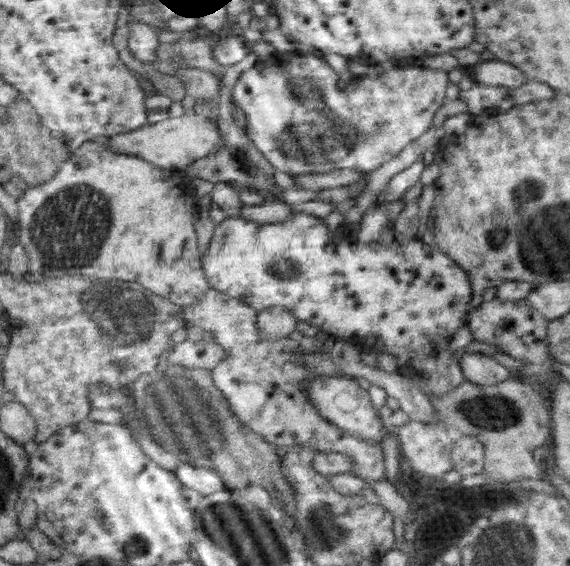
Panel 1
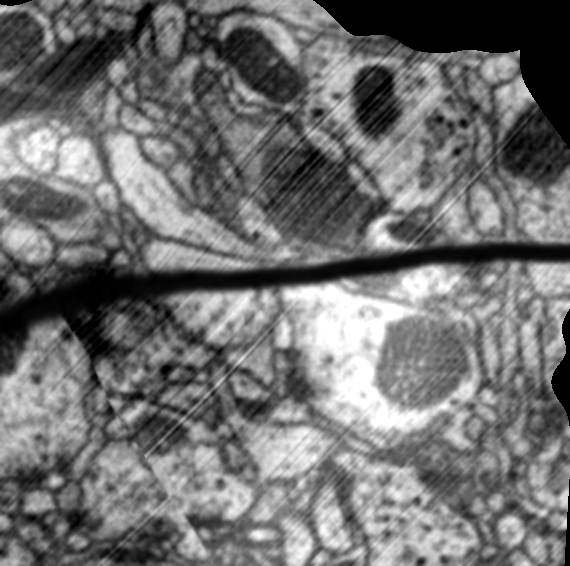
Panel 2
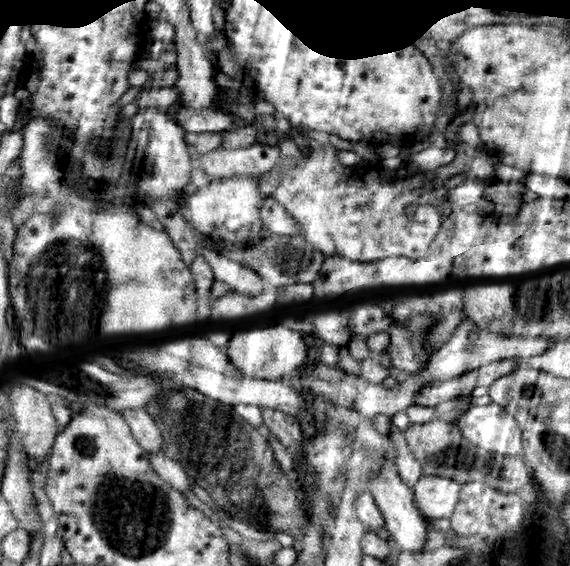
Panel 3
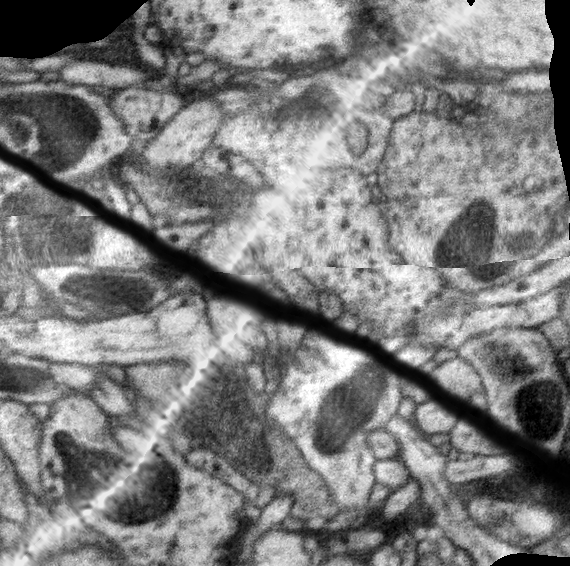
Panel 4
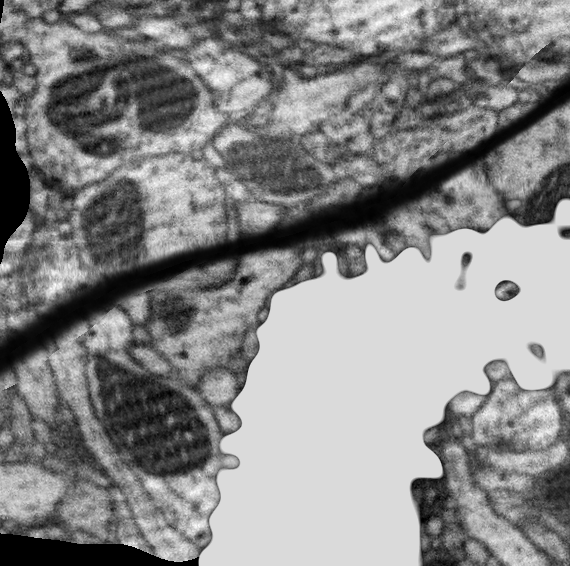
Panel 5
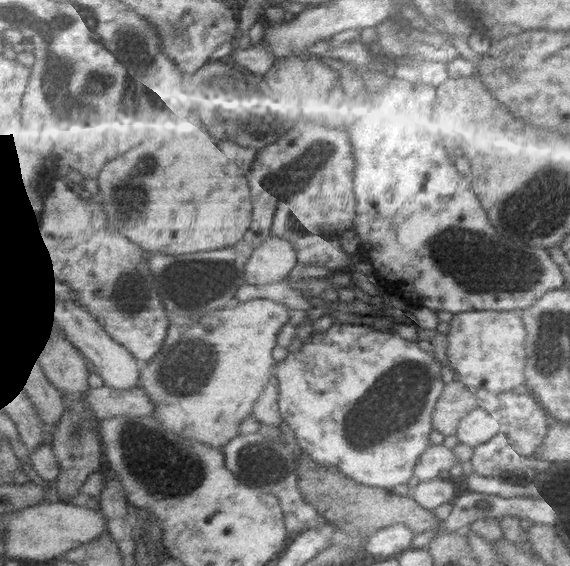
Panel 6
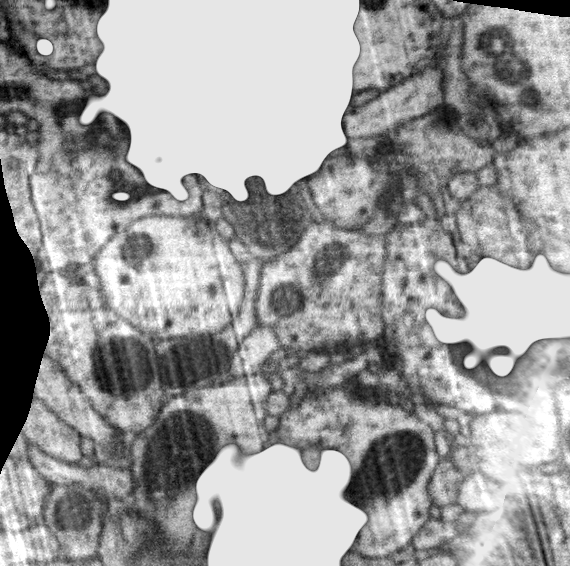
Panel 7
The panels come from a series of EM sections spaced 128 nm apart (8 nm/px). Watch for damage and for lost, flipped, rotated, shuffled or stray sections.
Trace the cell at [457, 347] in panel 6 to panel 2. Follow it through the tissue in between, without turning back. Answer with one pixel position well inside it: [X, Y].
[30, 244]

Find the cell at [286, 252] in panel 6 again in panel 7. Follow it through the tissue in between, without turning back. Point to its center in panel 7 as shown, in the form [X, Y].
[252, 352]

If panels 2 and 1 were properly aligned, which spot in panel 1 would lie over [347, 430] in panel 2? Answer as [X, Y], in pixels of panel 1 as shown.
[137, 157]

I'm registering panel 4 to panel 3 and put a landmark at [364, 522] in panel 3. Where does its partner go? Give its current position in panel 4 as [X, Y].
[366, 449]

